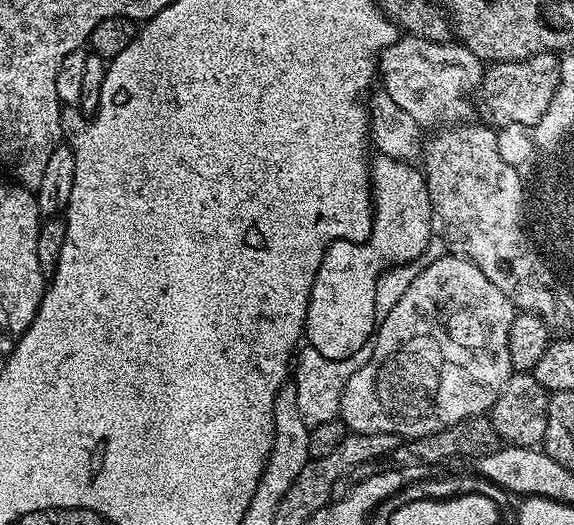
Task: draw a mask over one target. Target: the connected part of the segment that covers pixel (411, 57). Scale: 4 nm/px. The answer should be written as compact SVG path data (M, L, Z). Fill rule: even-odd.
M407 33L401 34L395 43L384 48L378 56L378 75L381 80L384 78L382 89L390 97L390 101L395 101L401 109L406 109L406 113L410 113L414 121L433 123L437 129L473 118L472 103L468 98L471 95L473 98L474 92L484 79L485 70L482 60L474 57L474 53L470 53L470 49L466 49L459 41L435 43Z

